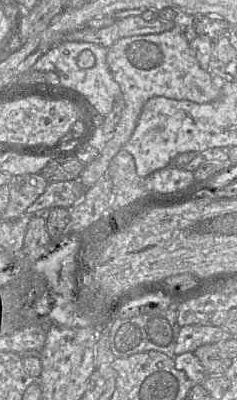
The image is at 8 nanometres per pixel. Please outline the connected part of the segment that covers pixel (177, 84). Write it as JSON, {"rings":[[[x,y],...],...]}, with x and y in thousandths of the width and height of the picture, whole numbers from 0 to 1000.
{"rings":[[[759,40],[755,50],[734,55],[738,65],[709,78],[523,93],[451,123],[451,158],[477,195],[511,220],[523,268],[473,345],[443,358],[414,393],[359,413],[333,443],[359,473],[447,440],[468,400],[544,353],[599,270],[629,248],[688,240],[857,260],[920,245],[924,223],[899,208],[895,183],[844,168],[797,105],[764,85]]]}

